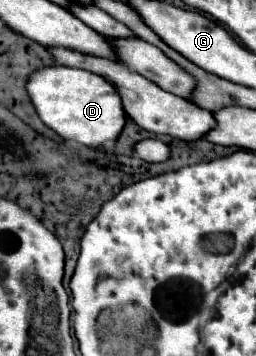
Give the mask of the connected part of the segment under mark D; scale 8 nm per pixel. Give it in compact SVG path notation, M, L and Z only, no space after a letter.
M68 66L42 68L28 78L26 88L44 124L64 140L76 140L90 148L98 148L108 140L118 140L126 124L126 112L116 88L102 76L88 70Z

